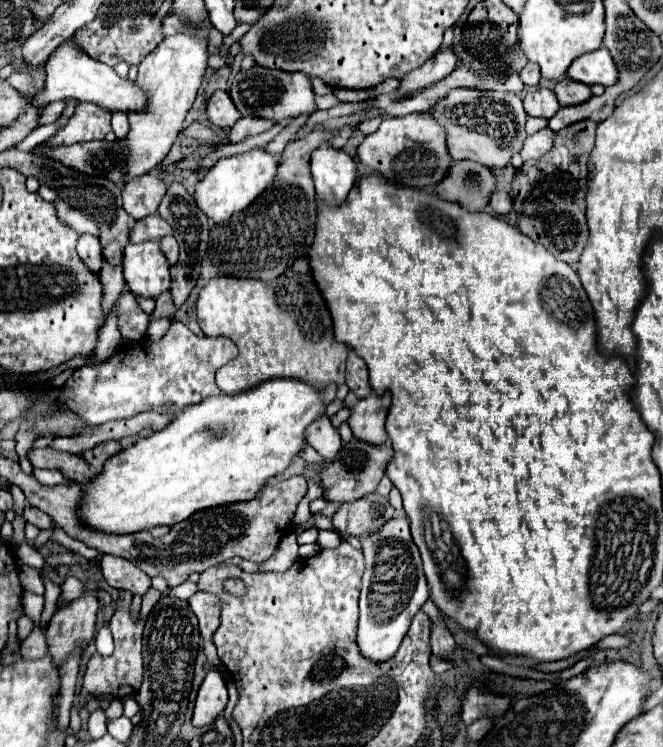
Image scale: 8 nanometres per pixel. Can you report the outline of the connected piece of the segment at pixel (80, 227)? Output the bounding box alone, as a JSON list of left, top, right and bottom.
[55,200,97,236]

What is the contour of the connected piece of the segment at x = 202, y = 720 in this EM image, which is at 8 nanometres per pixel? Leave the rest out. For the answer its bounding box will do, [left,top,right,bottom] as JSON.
[193,670,227,728]

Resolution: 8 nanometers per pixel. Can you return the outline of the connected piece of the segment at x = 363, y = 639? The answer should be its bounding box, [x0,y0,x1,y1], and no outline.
[357,516,429,662]

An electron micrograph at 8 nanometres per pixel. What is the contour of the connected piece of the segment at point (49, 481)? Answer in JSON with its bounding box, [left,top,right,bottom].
[33,468,65,486]

